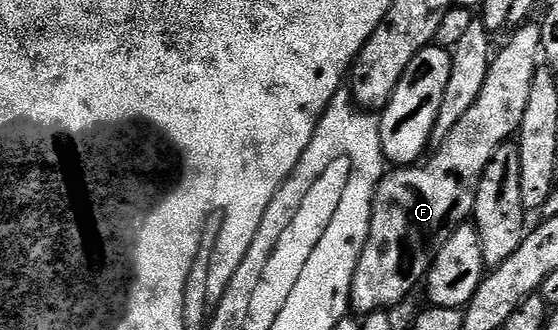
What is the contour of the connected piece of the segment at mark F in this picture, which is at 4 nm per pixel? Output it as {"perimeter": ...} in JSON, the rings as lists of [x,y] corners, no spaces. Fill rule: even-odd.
{"perimeter":[[[524,23],[512,33],[515,34],[492,56],[481,95],[461,115],[457,127],[449,131],[435,154],[432,152],[418,167],[392,168],[379,180],[371,204],[369,235],[357,271],[353,271],[350,308],[356,314],[387,311],[390,305],[405,300],[415,284],[426,278],[435,252],[448,235],[474,214],[477,187],[485,167],[493,159],[493,151],[518,134],[529,103],[529,87],[533,87],[535,70],[541,65],[538,24]]]}

